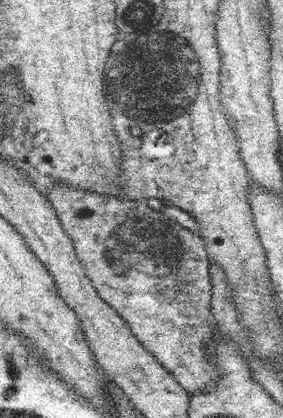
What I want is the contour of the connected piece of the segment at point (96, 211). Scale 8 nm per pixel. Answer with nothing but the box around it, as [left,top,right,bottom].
[46,179,220,395]

